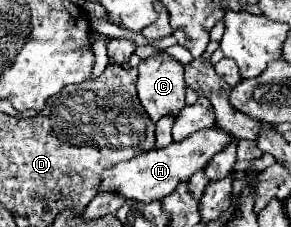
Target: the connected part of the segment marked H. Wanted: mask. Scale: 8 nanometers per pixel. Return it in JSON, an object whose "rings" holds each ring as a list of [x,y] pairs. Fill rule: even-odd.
{"rings":[[[208,127],[192,133],[192,137],[186,137],[184,141],[176,143],[172,141],[168,147],[162,149],[152,149],[146,153],[140,153],[132,157],[130,161],[124,161],[108,171],[104,171],[100,191],[120,191],[126,199],[136,199],[150,203],[154,199],[164,199],[170,195],[182,181],[188,181],[194,173],[202,171],[216,153],[224,151],[232,141],[236,141],[234,135],[226,133],[220,127]]]}

